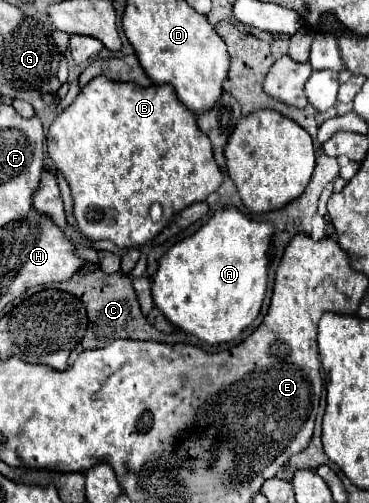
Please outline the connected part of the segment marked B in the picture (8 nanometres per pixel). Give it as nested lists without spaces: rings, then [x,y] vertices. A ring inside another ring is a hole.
[[[95,77],[83,87],[79,97],[51,123],[47,133],[47,151],[55,167],[65,175],[75,201],[75,219],[79,229],[99,241],[109,239],[117,247],[141,247],[149,243],[181,209],[205,201],[209,193],[223,183],[223,171],[213,161],[209,137],[197,129],[193,113],[179,103],[171,85],[139,87],[107,77]],[[161,203],[163,217],[151,221],[149,207]]]

